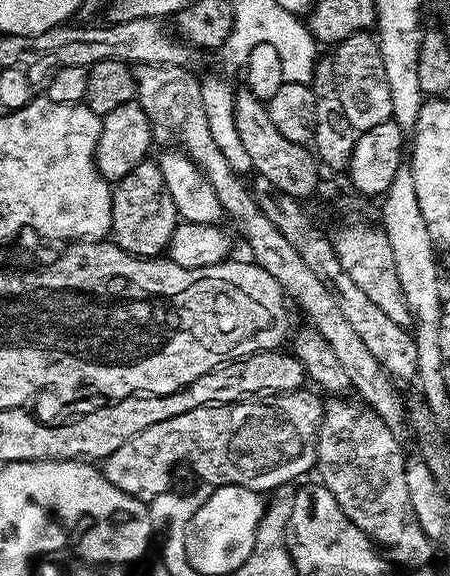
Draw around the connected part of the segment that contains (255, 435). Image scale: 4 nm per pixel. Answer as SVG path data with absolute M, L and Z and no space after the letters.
M303 391L268 393L244 397L242 401L202 405L181 415L173 415L161 423L145 427L145 431L133 435L129 443L121 443L121 447L102 462L103 474L113 487L144 503L172 488L171 472L179 464L188 465L208 487L236 484L237 487L251 488L253 492L267 495L270 489L279 489L316 468L316 433L323 420L324 406L317 398L306 397L305 394Z

